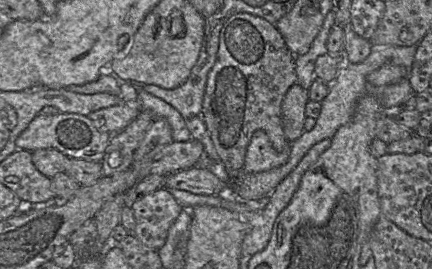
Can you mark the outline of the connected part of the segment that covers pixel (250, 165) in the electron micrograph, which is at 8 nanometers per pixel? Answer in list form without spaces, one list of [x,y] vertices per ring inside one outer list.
[[[256,130],[253,133],[251,141],[247,147],[245,162],[242,168],[242,172],[259,173],[259,172],[269,171],[271,169],[284,165],[289,159],[290,147],[291,143],[288,141],[288,146],[286,146],[286,148],[283,151],[277,152],[273,148],[266,132],[263,130]]]

